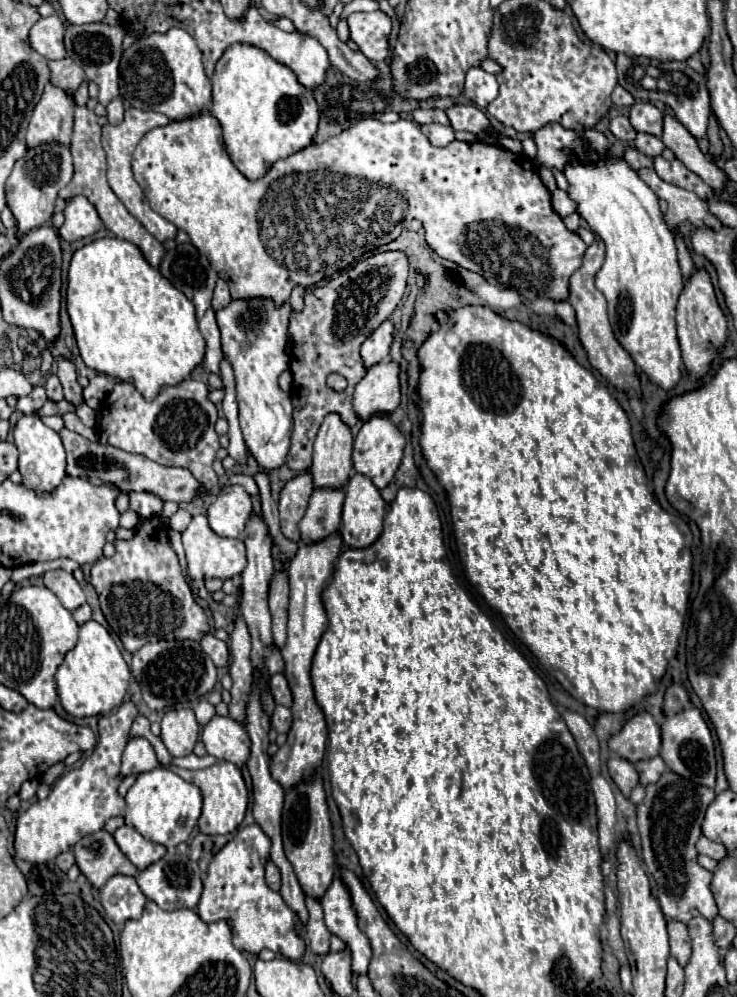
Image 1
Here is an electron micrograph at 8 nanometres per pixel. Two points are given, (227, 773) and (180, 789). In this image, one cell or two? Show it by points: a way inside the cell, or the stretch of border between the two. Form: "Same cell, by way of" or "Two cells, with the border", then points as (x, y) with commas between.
Two cells, with the border (160, 765), (172, 770), (183, 780), (192, 782), (201, 789), (203, 805), (197, 831)

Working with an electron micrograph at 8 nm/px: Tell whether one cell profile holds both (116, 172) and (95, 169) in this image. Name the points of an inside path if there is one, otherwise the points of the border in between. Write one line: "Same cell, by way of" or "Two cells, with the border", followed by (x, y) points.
Two cells, with the border (102, 127), (101, 140), (106, 154), (106, 177), (111, 190), (123, 202), (125, 208), (159, 240)

